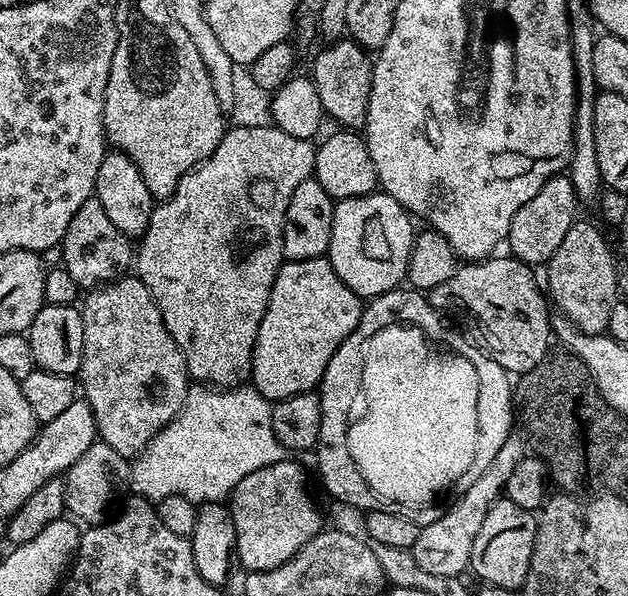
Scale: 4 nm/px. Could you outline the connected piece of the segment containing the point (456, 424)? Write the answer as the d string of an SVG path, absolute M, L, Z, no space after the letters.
M396 323L395 325L387 325L387 329L379 329L379 333L373 334L371 337L367 337L367 341L363 341L363 349L361 350L361 356L363 357L363 377L361 378L361 384L357 387L355 393L355 401L351 404L351 413L349 414L349 424L347 425L347 449L351 453L351 457L355 461L355 465L359 469L359 473L363 477L363 481L367 481L367 485L377 494L382 501L391 502L393 505L401 505L397 503L417 503L413 505L429 505L433 498L436 497L440 491L448 489L452 483L457 483L465 474L468 476L473 471L473 462L475 461L475 444L479 442L479 413L477 412L477 406L479 405L479 373L475 373L475 365L471 365L471 361L467 361L467 357L456 353L450 353L448 350L436 351L432 347L430 336L426 335L424 331L419 330L417 327L410 327L407 323Z

